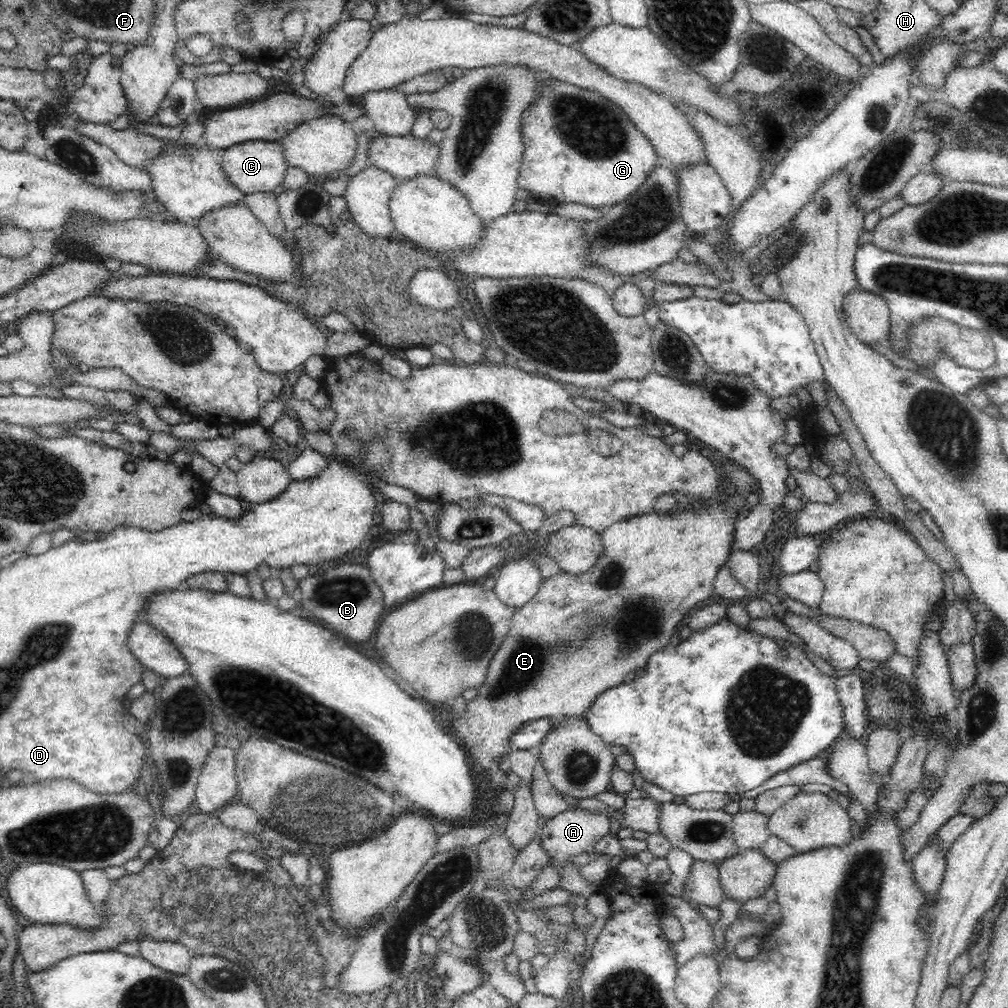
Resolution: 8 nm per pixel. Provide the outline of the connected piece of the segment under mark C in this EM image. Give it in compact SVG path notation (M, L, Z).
M250 141L230 146L224 150L221 165L230 182L247 195L273 191L284 182L286 170L290 167L286 163L282 141Z

